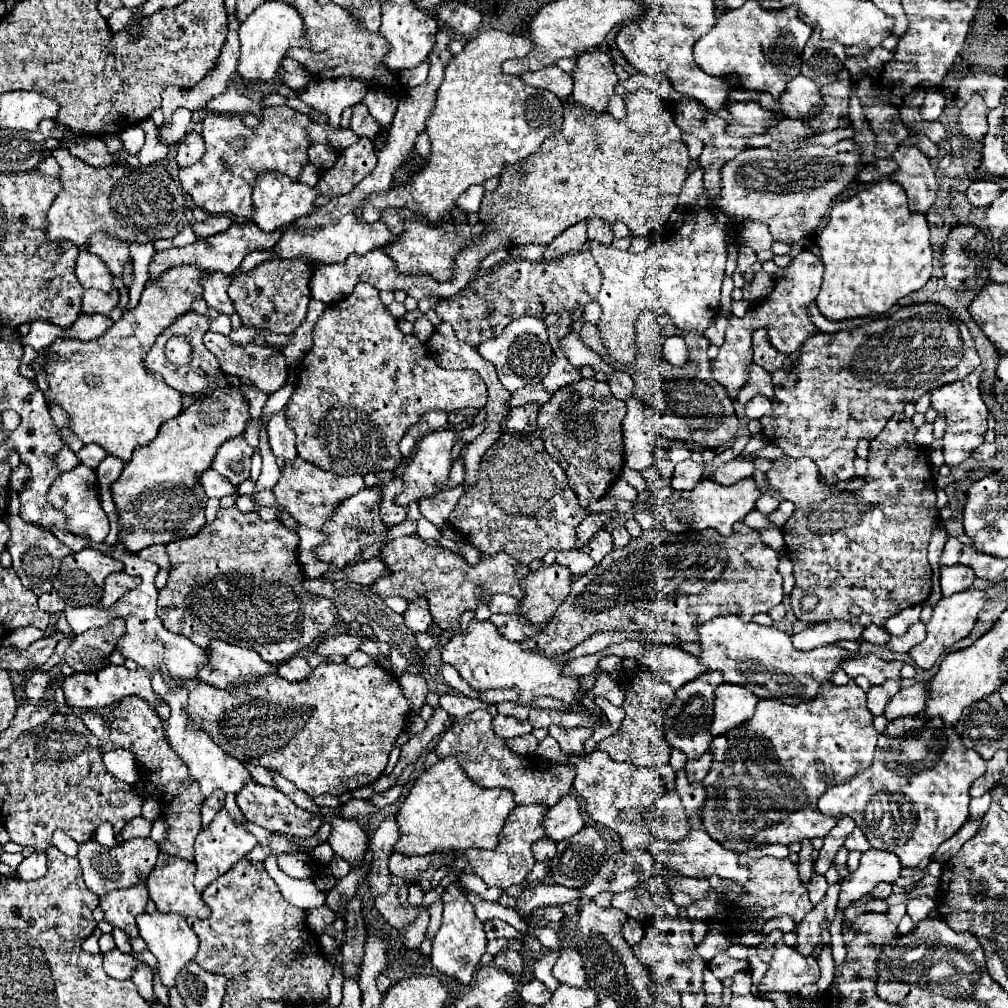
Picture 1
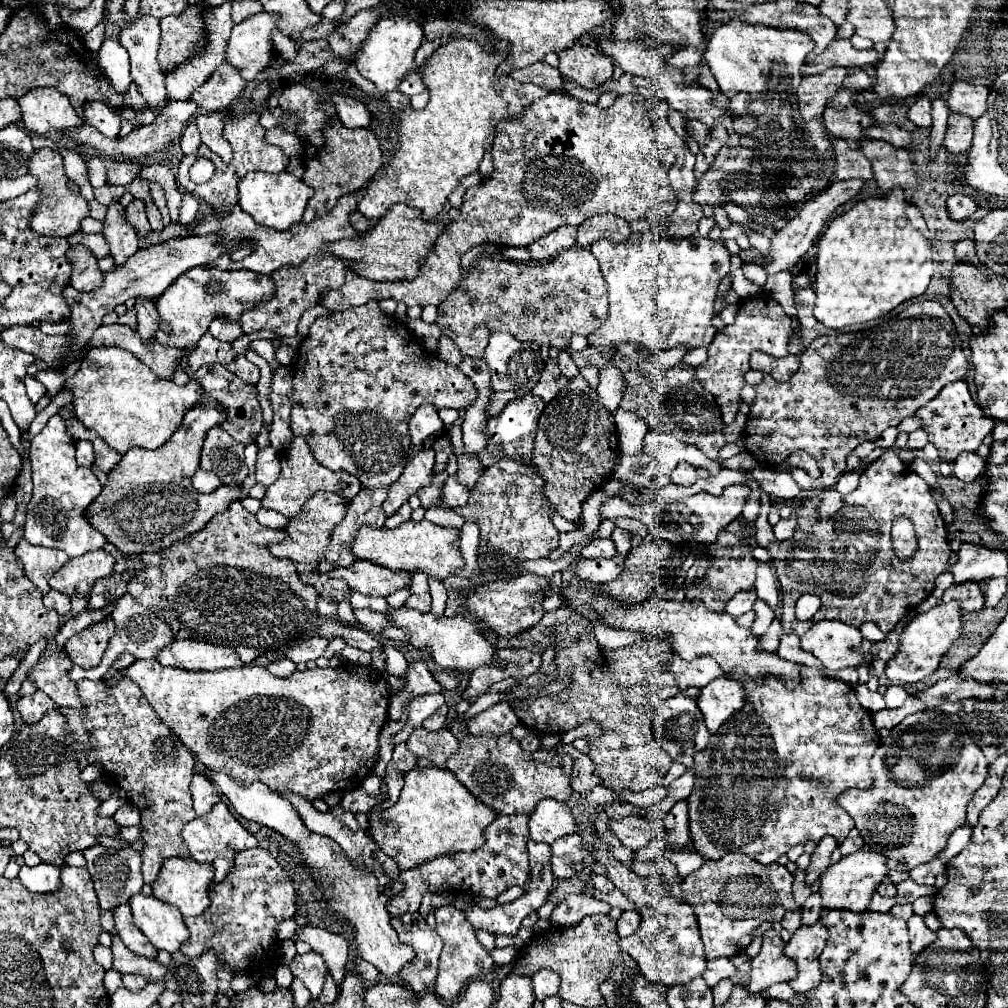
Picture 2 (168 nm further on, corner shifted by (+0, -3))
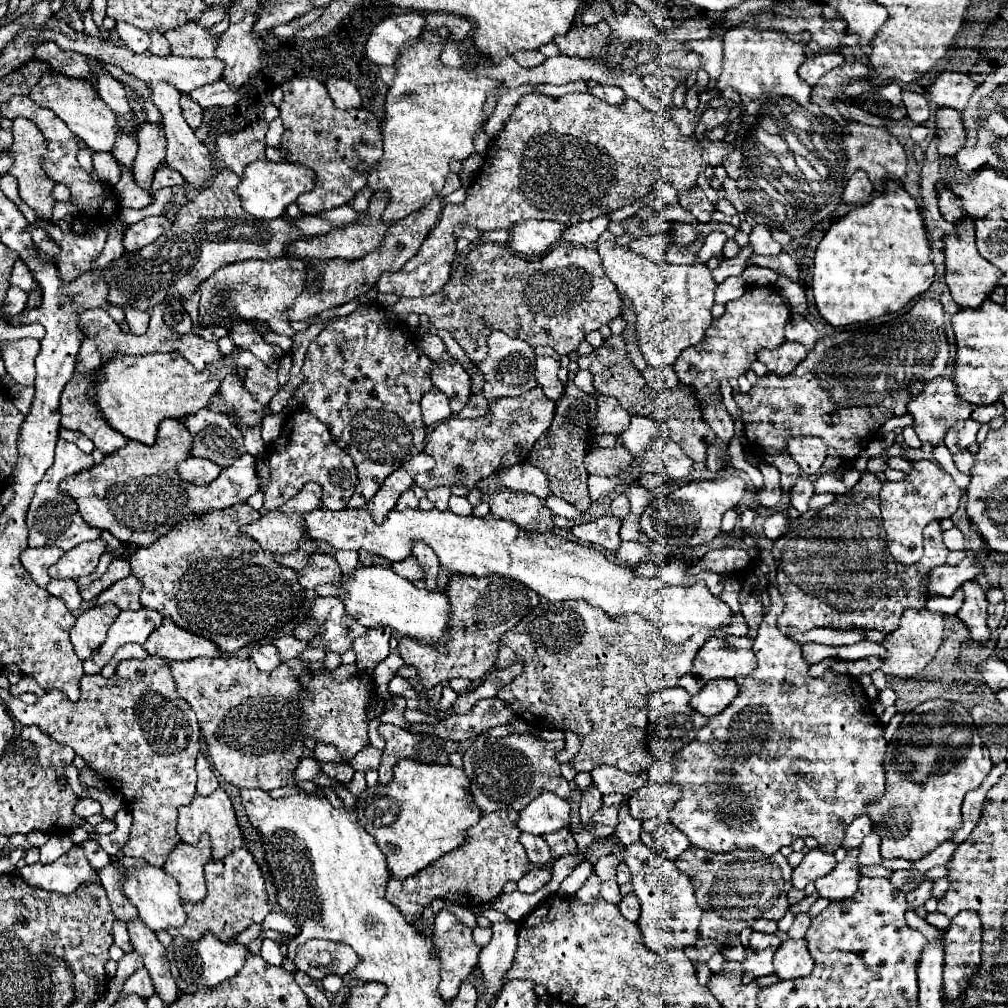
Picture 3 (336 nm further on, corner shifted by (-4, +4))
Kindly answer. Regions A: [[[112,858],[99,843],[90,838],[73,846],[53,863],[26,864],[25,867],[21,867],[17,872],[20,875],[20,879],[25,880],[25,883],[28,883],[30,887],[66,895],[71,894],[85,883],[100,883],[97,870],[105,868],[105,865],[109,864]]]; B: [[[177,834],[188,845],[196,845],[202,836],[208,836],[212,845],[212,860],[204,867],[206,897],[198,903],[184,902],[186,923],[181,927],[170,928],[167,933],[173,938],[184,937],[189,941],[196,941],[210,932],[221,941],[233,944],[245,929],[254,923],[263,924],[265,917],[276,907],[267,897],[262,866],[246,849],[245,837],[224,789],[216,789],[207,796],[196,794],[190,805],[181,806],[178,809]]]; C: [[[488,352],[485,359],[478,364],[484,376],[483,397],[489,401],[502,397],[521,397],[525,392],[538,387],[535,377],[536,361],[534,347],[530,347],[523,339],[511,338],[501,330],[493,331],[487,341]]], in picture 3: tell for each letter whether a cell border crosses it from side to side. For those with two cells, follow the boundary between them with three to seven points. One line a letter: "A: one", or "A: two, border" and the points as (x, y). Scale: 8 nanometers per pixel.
A: two, border (80, 844), (87, 862), (96, 870)
B: two, border (244, 846), (237, 847), (221, 859), (212, 860)
C: one

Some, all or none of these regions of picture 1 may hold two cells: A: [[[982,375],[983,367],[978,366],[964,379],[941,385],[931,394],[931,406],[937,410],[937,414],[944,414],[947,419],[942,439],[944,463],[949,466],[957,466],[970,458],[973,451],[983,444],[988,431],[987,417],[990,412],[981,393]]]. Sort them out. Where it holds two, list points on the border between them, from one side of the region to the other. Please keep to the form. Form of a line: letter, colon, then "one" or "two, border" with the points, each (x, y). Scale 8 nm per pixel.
A: one

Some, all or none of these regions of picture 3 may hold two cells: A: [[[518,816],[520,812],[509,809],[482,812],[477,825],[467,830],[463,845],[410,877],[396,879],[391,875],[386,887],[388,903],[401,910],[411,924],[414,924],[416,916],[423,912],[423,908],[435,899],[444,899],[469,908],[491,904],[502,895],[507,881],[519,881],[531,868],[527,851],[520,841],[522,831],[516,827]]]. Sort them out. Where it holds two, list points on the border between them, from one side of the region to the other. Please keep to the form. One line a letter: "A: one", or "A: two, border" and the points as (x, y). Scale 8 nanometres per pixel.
A: one

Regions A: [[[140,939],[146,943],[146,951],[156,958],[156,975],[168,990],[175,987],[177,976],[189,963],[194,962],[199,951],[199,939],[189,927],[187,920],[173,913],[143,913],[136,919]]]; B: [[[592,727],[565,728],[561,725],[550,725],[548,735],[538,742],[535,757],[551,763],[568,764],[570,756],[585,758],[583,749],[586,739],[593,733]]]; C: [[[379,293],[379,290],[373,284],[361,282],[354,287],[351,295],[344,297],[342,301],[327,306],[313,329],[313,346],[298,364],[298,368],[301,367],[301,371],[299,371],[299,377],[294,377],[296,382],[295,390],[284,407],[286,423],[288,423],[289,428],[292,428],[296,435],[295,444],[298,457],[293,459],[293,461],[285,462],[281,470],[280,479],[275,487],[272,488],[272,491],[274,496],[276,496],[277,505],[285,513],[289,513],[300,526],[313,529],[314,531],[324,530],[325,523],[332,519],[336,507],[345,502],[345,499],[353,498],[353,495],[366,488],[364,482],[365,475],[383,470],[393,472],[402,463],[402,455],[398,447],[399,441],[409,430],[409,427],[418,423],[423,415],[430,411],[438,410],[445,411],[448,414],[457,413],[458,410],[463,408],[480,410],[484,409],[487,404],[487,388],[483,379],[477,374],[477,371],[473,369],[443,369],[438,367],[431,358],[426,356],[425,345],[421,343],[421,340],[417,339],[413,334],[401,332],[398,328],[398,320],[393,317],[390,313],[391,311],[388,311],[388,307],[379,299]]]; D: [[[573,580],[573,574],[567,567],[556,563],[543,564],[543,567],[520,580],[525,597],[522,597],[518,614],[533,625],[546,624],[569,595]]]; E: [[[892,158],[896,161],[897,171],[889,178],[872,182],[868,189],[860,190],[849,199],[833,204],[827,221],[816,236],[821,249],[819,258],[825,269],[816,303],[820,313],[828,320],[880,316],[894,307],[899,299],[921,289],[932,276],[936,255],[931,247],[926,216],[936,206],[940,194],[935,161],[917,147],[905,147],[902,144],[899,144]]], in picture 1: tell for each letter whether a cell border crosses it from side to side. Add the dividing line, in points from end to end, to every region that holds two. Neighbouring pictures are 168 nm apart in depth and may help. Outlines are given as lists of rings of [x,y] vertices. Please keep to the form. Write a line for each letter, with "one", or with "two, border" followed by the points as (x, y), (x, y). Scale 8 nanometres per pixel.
A: one
B: two, border (548, 735), (564, 752), (570, 755)
C: two, border (298, 457), (300, 456), (324, 470), (331, 470), (339, 474), (358, 473), (363, 476)
D: one
E: two, border (890, 177), (898, 182), (905, 192), (907, 207), (912, 212), (921, 213), (925, 216)

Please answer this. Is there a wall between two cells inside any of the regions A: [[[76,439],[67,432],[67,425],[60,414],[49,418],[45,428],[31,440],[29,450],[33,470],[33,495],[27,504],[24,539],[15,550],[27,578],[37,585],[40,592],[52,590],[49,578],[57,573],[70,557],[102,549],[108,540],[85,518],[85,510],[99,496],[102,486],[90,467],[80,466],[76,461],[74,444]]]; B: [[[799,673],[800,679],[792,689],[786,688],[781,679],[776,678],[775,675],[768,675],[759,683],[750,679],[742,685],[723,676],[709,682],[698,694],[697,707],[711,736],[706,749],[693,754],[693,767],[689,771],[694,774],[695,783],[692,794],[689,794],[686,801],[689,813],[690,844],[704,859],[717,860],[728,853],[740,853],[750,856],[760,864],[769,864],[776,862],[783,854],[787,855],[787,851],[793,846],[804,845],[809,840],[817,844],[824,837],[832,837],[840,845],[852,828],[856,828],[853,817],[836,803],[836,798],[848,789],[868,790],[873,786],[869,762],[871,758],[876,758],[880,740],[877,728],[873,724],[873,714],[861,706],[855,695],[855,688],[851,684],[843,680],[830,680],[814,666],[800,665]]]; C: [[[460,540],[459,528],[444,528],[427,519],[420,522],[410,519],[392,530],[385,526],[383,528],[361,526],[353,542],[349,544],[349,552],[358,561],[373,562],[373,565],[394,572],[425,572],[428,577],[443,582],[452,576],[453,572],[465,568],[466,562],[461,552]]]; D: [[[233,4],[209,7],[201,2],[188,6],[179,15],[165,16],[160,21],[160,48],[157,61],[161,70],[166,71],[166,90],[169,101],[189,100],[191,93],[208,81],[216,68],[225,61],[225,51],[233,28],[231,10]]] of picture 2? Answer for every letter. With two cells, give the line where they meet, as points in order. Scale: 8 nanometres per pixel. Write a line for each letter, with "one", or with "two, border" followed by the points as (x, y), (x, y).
A: two, border (24, 538), (33, 545), (60, 549), (69, 557)
B: two, border (742, 685), (744, 704), (711, 733)
C: one
D: two, border (209, 7), (203, 16), (203, 25), (206, 33), (202, 48), (167, 72)

